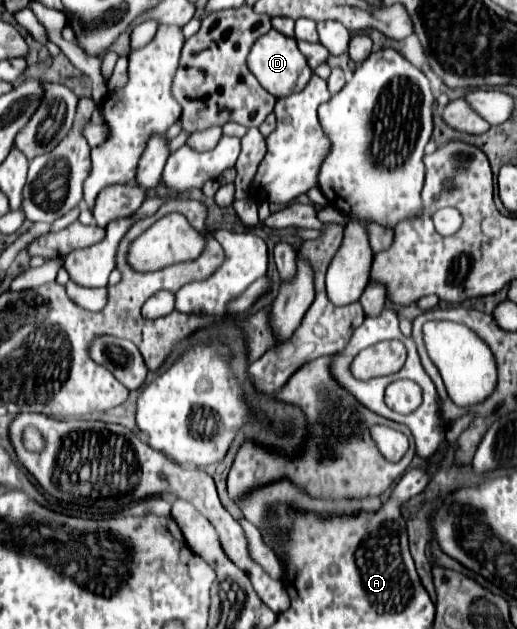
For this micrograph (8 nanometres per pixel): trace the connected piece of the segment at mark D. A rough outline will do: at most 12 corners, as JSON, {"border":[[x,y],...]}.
{"border":[[269,30],[247,64],[275,98],[301,92],[313,74],[295,38]]}

